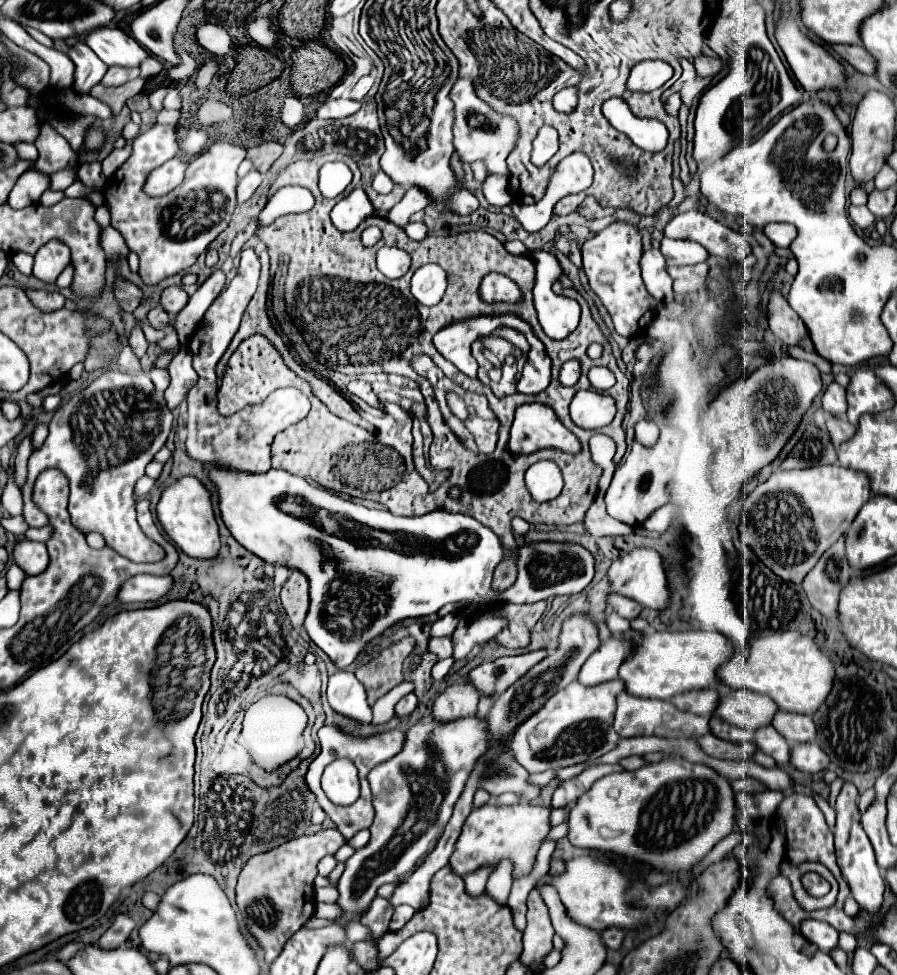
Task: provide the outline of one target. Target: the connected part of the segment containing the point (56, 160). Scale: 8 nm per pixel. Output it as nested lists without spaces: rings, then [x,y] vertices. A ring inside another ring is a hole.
[[[48,122],[42,124],[40,128],[40,136],[34,142],[40,156],[34,162],[34,166],[38,170],[42,170],[44,174],[54,174],[58,170],[70,168],[76,172],[78,168],[78,154],[70,148],[70,144],[66,142],[64,136],[60,136]]]

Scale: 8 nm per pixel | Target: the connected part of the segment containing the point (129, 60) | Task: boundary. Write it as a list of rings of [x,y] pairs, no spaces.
[[[100,28],[86,36],[86,44],[108,66],[140,66],[150,54],[120,28]]]

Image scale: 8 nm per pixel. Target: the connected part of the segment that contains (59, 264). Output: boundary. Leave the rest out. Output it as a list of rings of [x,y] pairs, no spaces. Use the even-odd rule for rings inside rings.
[[[50,240],[34,254],[34,276],[42,282],[56,282],[70,262],[70,250],[60,240]]]

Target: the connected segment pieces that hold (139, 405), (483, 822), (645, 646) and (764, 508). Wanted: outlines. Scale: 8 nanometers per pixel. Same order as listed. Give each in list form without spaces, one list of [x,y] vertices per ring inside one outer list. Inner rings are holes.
[[[104,372],[98,380],[94,380],[86,390],[74,394],[70,402],[60,406],[50,422],[50,434],[38,452],[32,452],[28,460],[28,482],[22,488],[24,496],[24,518],[30,526],[40,528],[48,524],[48,516],[34,504],[32,488],[36,476],[46,468],[60,468],[68,474],[70,480],[70,502],[68,512],[72,524],[80,528],[80,532],[100,532],[106,538],[106,544],[114,548],[118,554],[132,562],[160,562],[166,558],[166,552],[160,544],[148,540],[138,526],[136,520],[136,502],[132,498],[134,484],[138,478],[144,476],[144,468],[148,462],[154,460],[154,454],[164,446],[170,430],[172,430],[172,412],[164,404],[164,400],[154,398],[154,384],[150,382],[148,374],[124,374],[124,372]]]
[[[518,802],[512,806],[484,804],[480,808],[474,808],[468,820],[464,822],[460,838],[454,844],[448,868],[456,876],[468,876],[484,866],[498,868],[502,860],[510,860],[514,866],[512,878],[520,880],[534,870],[538,848],[546,840],[550,828],[552,828],[550,810],[544,806],[534,806],[534,804],[524,804],[524,802]]]
[[[648,632],[642,636],[640,650],[636,648],[636,656],[618,672],[632,696],[672,700],[682,692],[718,688],[718,668],[736,654],[734,642],[718,632]]]
[[[840,464],[774,472],[744,502],[740,536],[780,578],[800,584],[820,556],[850,528],[856,512],[872,498],[870,478]]]

